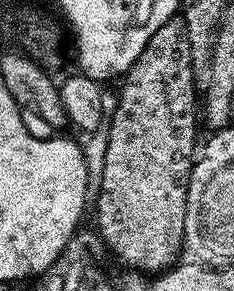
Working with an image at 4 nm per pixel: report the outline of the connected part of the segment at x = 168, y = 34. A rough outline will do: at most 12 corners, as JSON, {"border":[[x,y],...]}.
{"border":[[185,22],[107,119],[95,227],[142,273],[183,251],[199,147]]}

